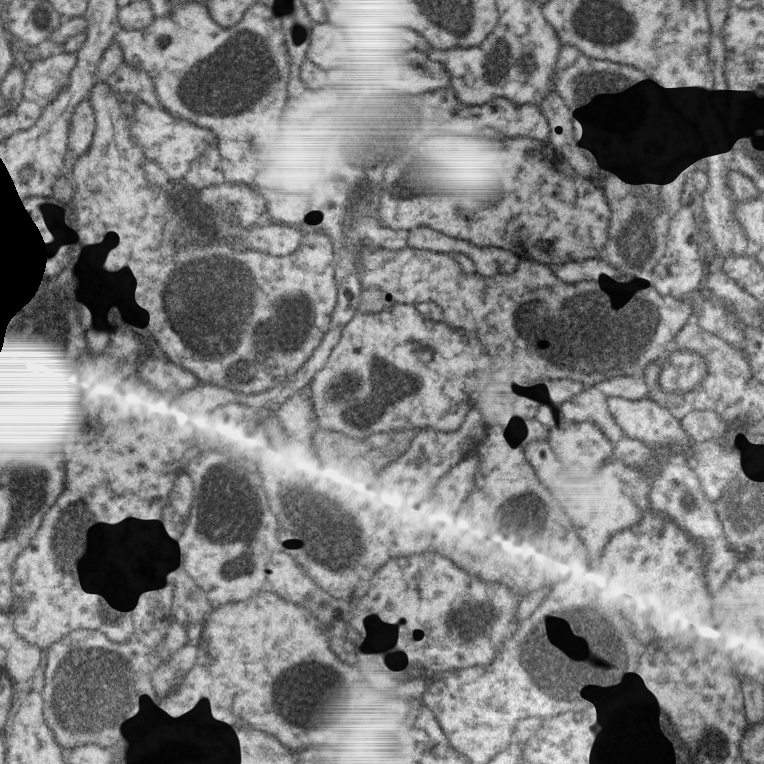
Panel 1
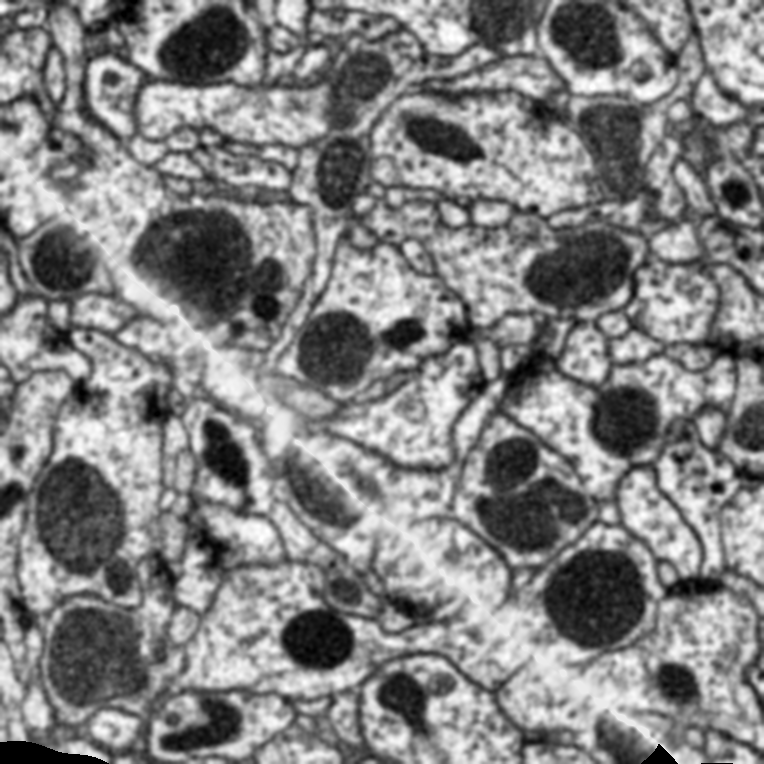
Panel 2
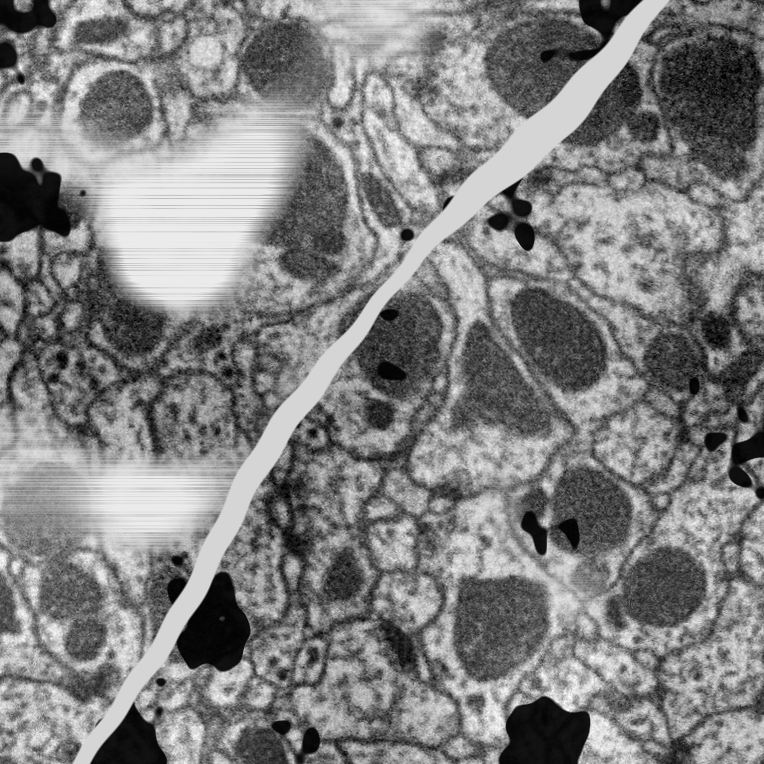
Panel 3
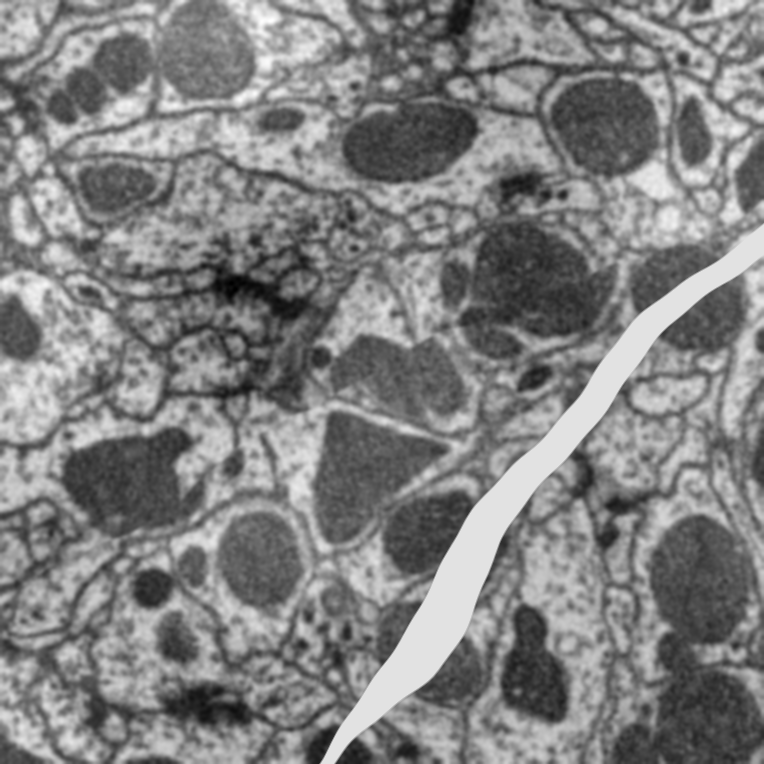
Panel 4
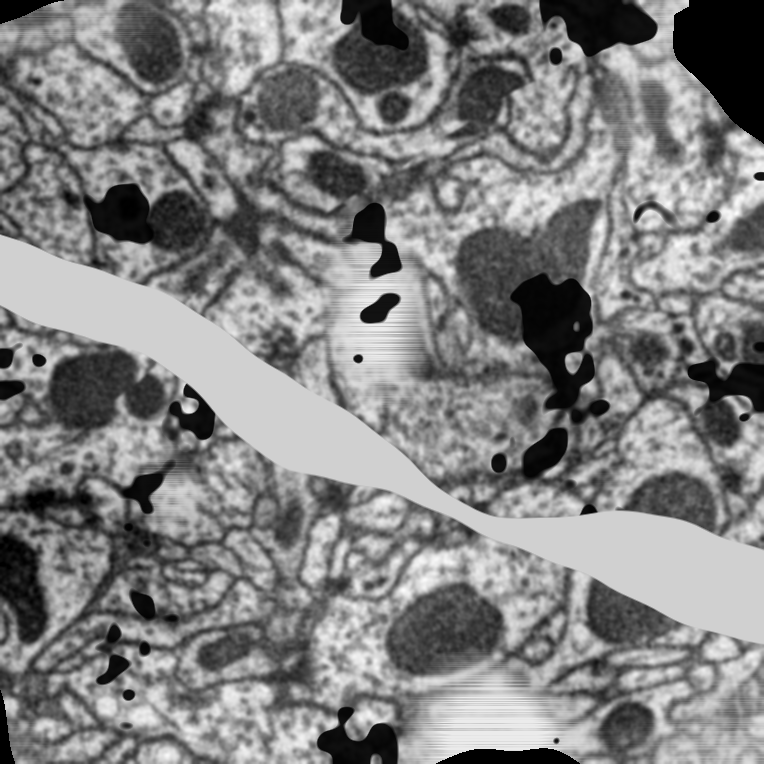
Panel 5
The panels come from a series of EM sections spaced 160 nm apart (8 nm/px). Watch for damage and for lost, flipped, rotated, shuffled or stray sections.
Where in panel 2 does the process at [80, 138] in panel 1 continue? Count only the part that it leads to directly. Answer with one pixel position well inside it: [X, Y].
[54, 69]

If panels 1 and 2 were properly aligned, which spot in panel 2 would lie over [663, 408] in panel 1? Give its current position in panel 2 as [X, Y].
[654, 344]

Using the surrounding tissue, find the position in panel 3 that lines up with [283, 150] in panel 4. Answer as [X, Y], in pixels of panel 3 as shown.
[139, 438]

